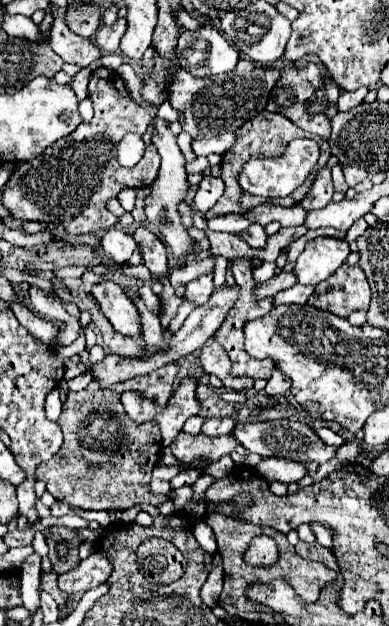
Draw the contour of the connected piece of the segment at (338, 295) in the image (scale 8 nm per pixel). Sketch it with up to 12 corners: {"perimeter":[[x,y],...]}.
{"perimeter":[[342,264],[308,304],[348,318],[368,310],[364,270]]}

